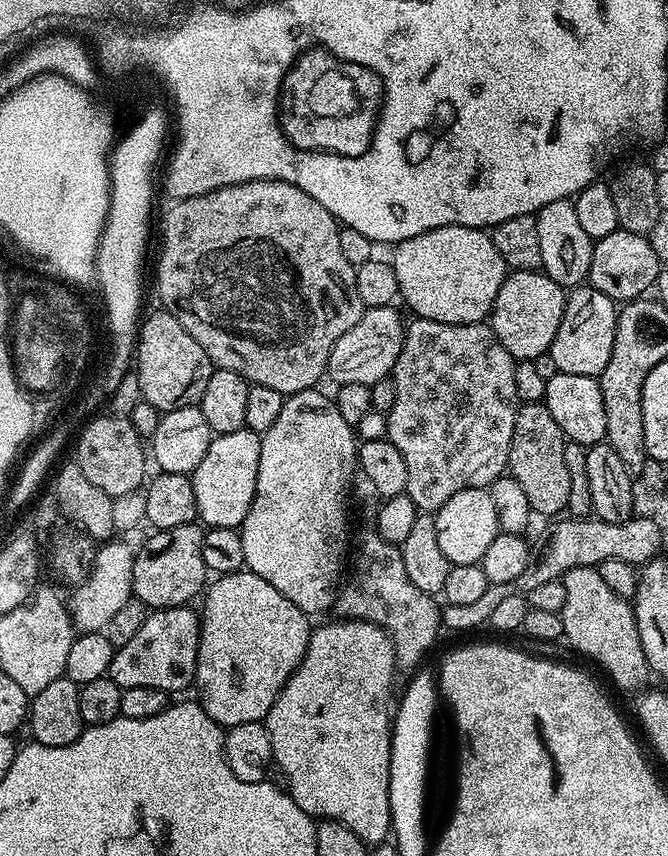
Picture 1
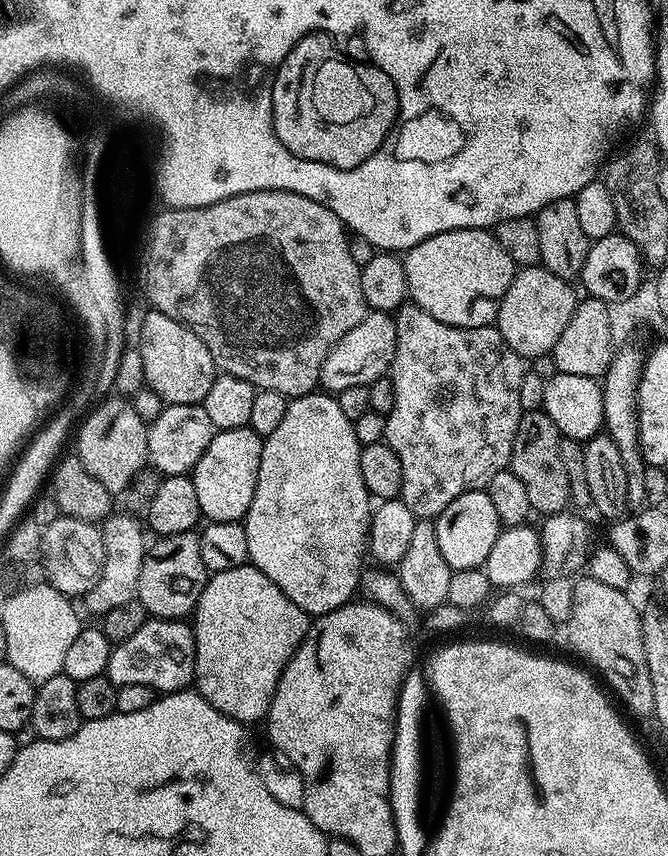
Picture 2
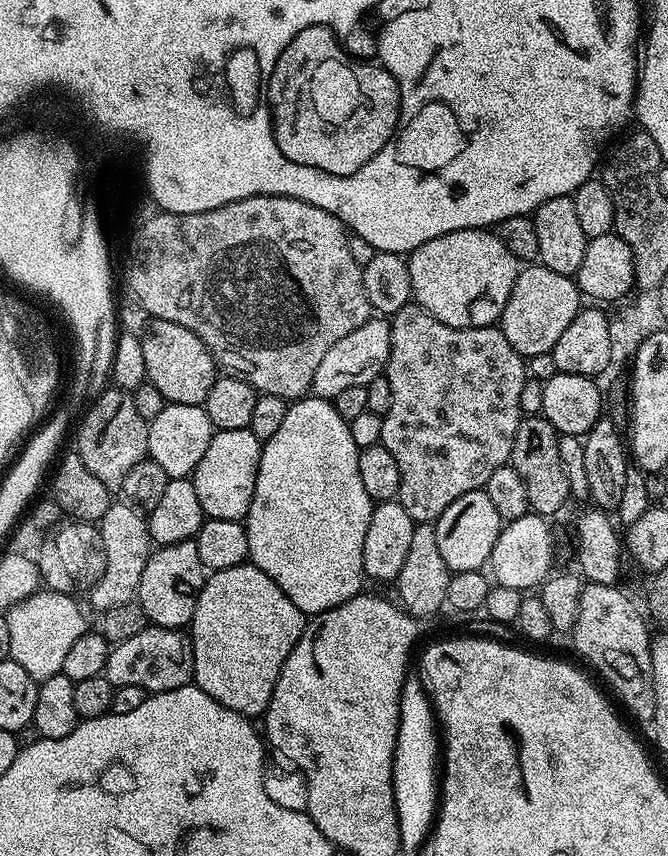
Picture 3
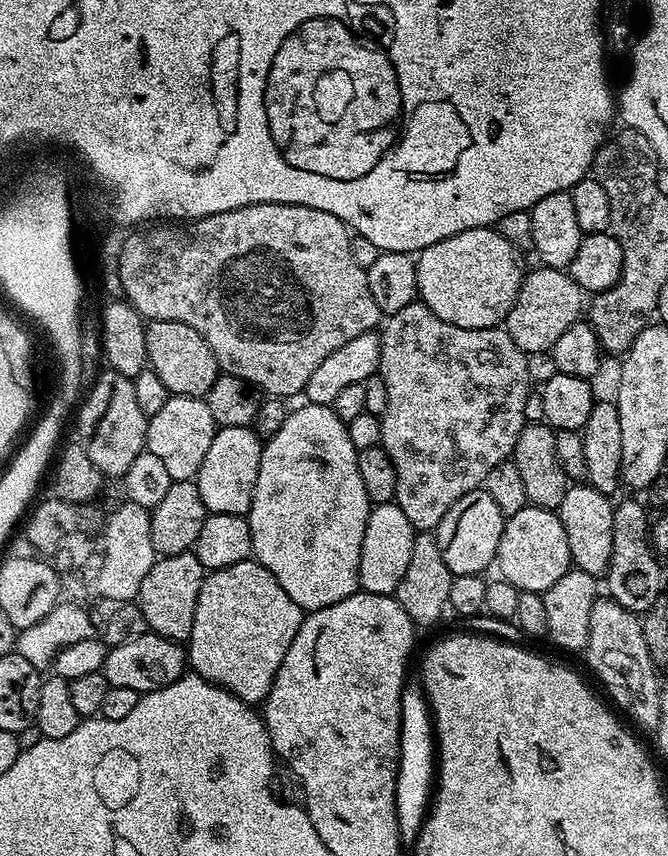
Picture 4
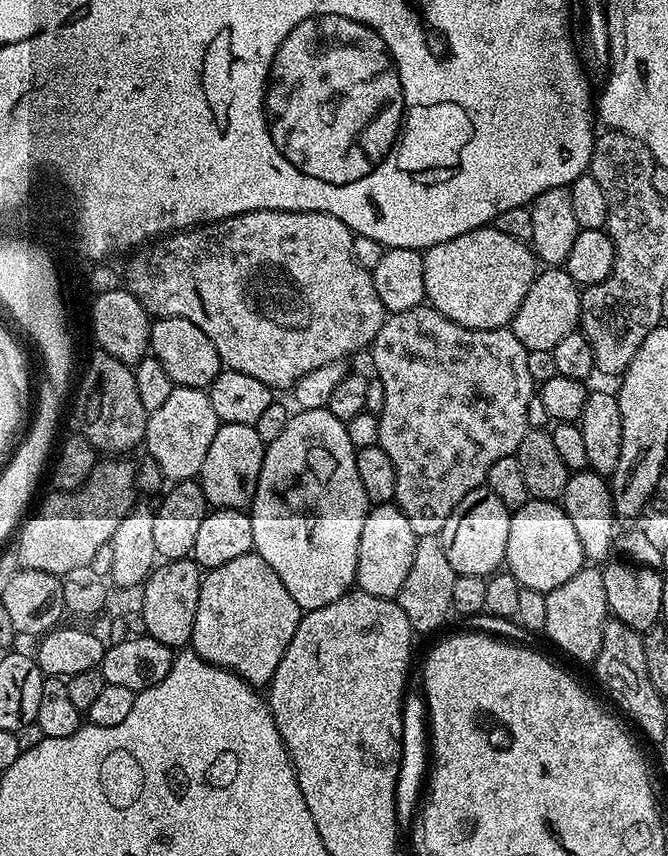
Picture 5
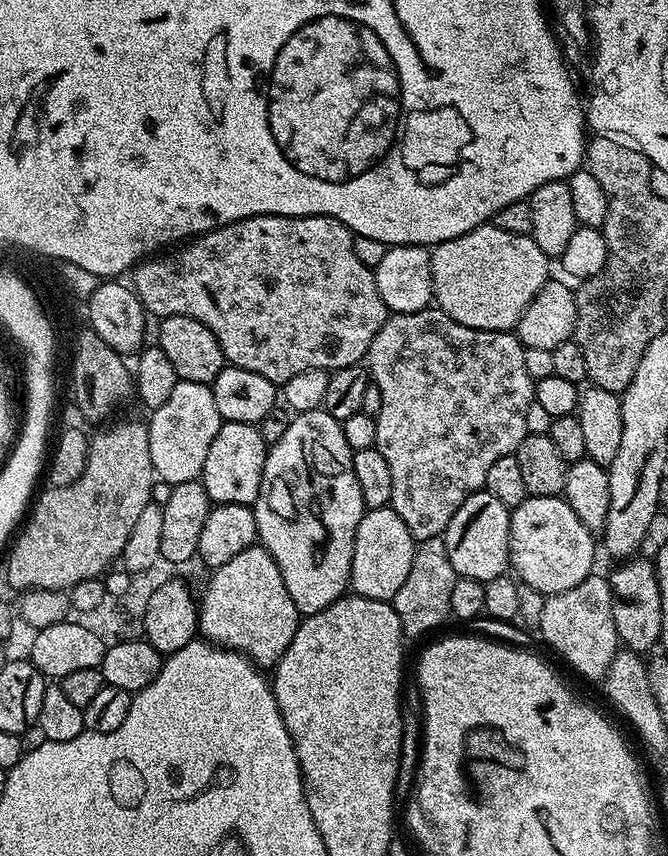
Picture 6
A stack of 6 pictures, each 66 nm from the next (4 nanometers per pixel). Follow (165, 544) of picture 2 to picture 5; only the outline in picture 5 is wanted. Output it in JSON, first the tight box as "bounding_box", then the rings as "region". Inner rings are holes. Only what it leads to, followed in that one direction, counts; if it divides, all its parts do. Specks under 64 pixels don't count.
{"bounding_box":[139,558,202,650],"region":[[[191,558],[169,560],[152,569],[142,584],[144,593],[142,594],[142,608],[139,612],[145,619],[147,635],[173,650],[180,650],[191,645],[194,614],[198,614],[201,579],[202,569]]]}

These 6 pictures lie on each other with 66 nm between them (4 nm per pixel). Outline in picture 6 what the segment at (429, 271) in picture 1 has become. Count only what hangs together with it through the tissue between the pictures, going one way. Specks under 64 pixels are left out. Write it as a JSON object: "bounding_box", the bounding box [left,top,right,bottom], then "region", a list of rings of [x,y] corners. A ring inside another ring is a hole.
{"bounding_box":[431,223,550,332],"region":[[[495,223],[479,224],[474,230],[470,230],[466,234],[462,234],[458,238],[450,238],[446,242],[435,245],[431,249],[432,254],[432,295],[434,297],[435,307],[440,308],[446,314],[450,314],[450,318],[454,318],[454,322],[462,322],[462,326],[470,326],[474,330],[486,330],[487,332],[507,332],[515,329],[520,323],[522,314],[526,310],[526,306],[530,306],[530,302],[538,294],[538,290],[542,290],[542,286],[548,283],[550,273],[548,273],[548,264],[550,258],[542,250],[538,250],[538,242],[534,242],[531,236],[523,236],[522,234],[510,234],[506,230],[498,230]]]}

